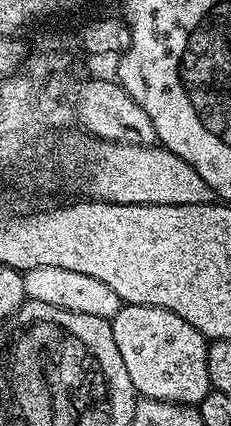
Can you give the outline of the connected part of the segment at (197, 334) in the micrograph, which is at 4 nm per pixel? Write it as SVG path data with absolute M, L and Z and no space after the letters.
M123 303L120 311L110 320L110 325L112 338L116 338L116 347L120 350L120 358L124 358L128 378L132 378L132 386L139 397L196 406L212 391L208 378L210 346L207 337L200 330L196 330L196 326L184 322L180 314L172 314L172 310L147 304Z

